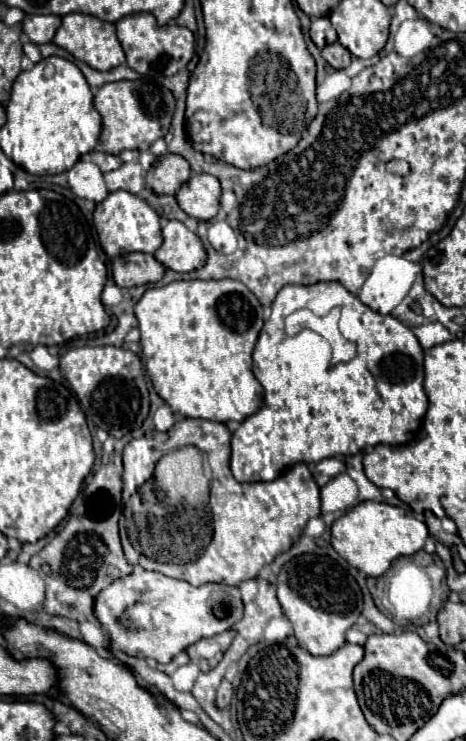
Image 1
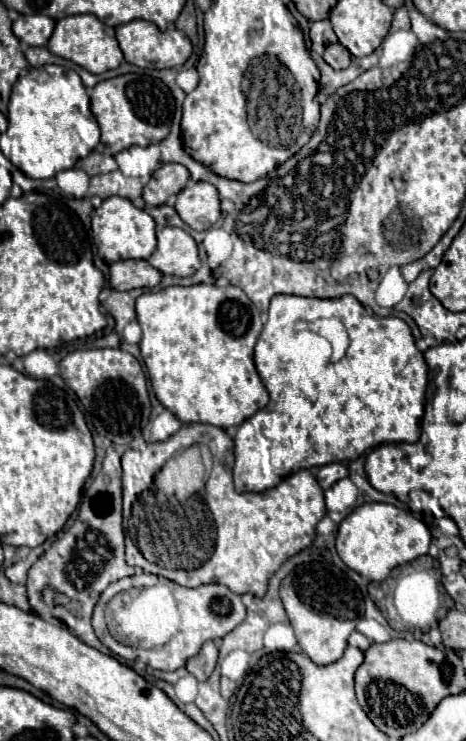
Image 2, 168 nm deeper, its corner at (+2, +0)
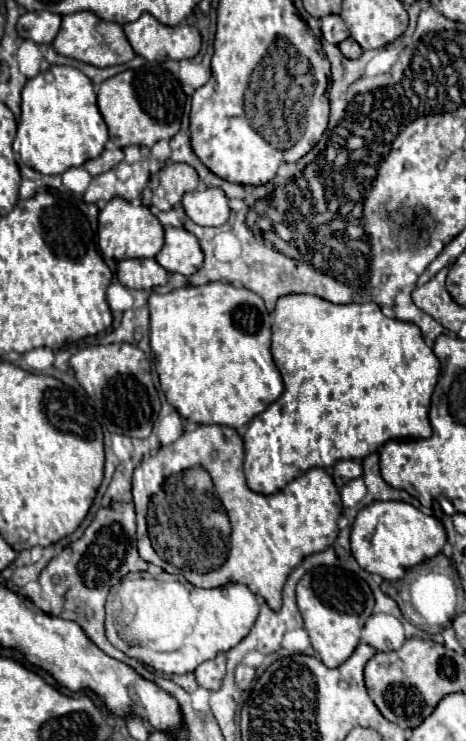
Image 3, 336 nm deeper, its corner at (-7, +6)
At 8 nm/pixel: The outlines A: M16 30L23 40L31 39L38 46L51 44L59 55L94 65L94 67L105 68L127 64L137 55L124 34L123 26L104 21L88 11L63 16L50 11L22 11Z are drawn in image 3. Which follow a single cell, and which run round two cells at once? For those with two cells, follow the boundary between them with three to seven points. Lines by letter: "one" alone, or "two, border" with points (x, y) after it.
A: two, border (61, 16), (59, 28), (51, 44)

